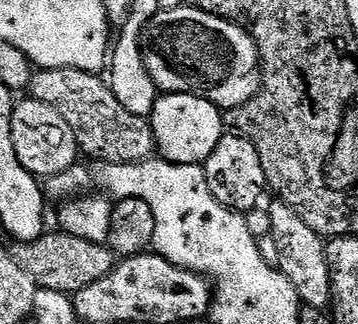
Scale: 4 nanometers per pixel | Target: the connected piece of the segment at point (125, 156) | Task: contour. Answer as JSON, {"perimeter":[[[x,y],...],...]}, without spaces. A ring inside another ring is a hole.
{"perimeter":[[[48,68],[39,70],[31,77],[29,85],[34,99],[40,100],[45,106],[49,106],[63,119],[63,124],[68,133],[73,137],[73,144],[80,148],[85,155],[91,156],[92,161],[104,160],[106,164],[137,164],[146,161],[152,155],[154,140],[151,137],[151,125],[144,117],[127,113],[117,98],[98,75],[72,68]]]}

